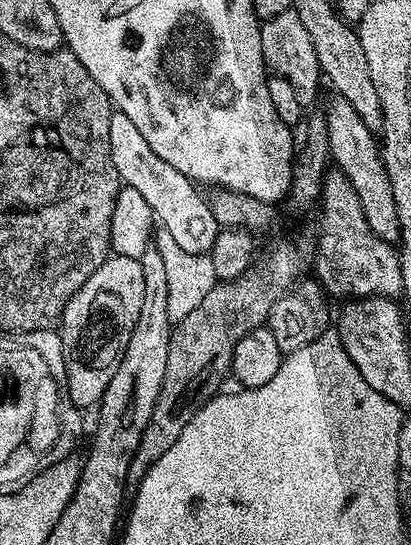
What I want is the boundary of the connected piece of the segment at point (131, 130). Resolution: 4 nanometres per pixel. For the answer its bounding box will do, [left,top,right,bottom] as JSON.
[111,111,219,254]

